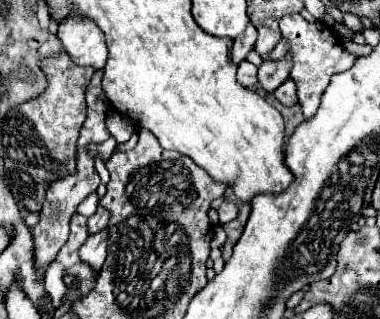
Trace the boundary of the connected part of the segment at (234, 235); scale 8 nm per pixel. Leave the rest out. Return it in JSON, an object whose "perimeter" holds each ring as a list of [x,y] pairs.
{"perimeter":[[[243,203],[241,209],[239,209],[239,215],[237,215],[231,223],[223,225],[223,229],[225,229],[225,233],[227,233],[227,241],[225,241],[225,245],[223,245],[223,259],[225,259],[225,261],[229,261],[229,257],[231,257],[231,253],[233,253],[233,247],[235,247],[235,243],[239,241],[243,229],[245,229],[245,223],[247,223],[247,219],[249,219],[249,213],[251,213],[251,205],[249,205],[249,203]]]}

